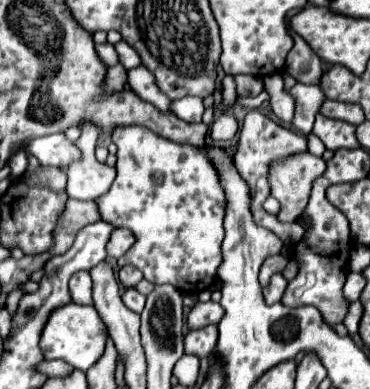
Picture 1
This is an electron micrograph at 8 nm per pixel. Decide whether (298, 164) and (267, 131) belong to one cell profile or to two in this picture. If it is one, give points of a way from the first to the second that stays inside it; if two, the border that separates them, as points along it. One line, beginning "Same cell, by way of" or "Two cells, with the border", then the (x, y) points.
Two cells, with the border (270, 196), (269, 166), (271, 166), (271, 162), (275, 161), (277, 158), (285, 158), (288, 155), (299, 154), (299, 152), (307, 150)

